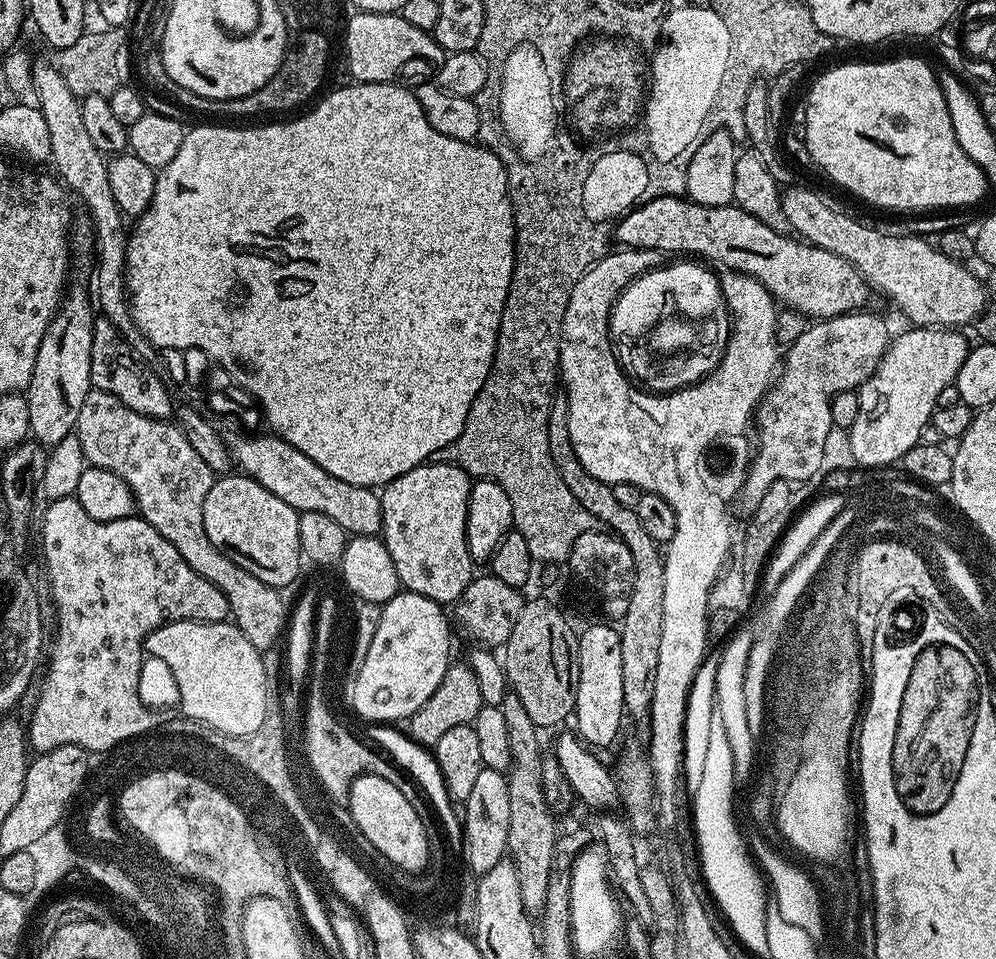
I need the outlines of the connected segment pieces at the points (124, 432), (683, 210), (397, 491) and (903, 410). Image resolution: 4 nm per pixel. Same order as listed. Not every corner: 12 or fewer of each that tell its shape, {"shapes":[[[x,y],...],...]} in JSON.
{"shapes":[[[93,390],[74,434],[136,512],[228,603],[255,648],[286,632],[281,589],[202,526],[214,475],[168,420]],[[663,196],[617,223],[624,248],[717,260],[777,305],[863,309],[846,258],[735,206]],[[425,462],[383,485],[401,585],[441,606],[474,577],[472,480]],[[912,326],[859,388],[861,469],[895,465],[956,383],[970,341]]]}

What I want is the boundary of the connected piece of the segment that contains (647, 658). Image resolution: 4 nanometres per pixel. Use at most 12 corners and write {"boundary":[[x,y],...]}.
{"boundary":[[568,395],[546,446],[562,482],[626,544],[634,584],[618,627],[629,721],[647,729],[662,646],[661,545],[635,508],[578,462]]}

